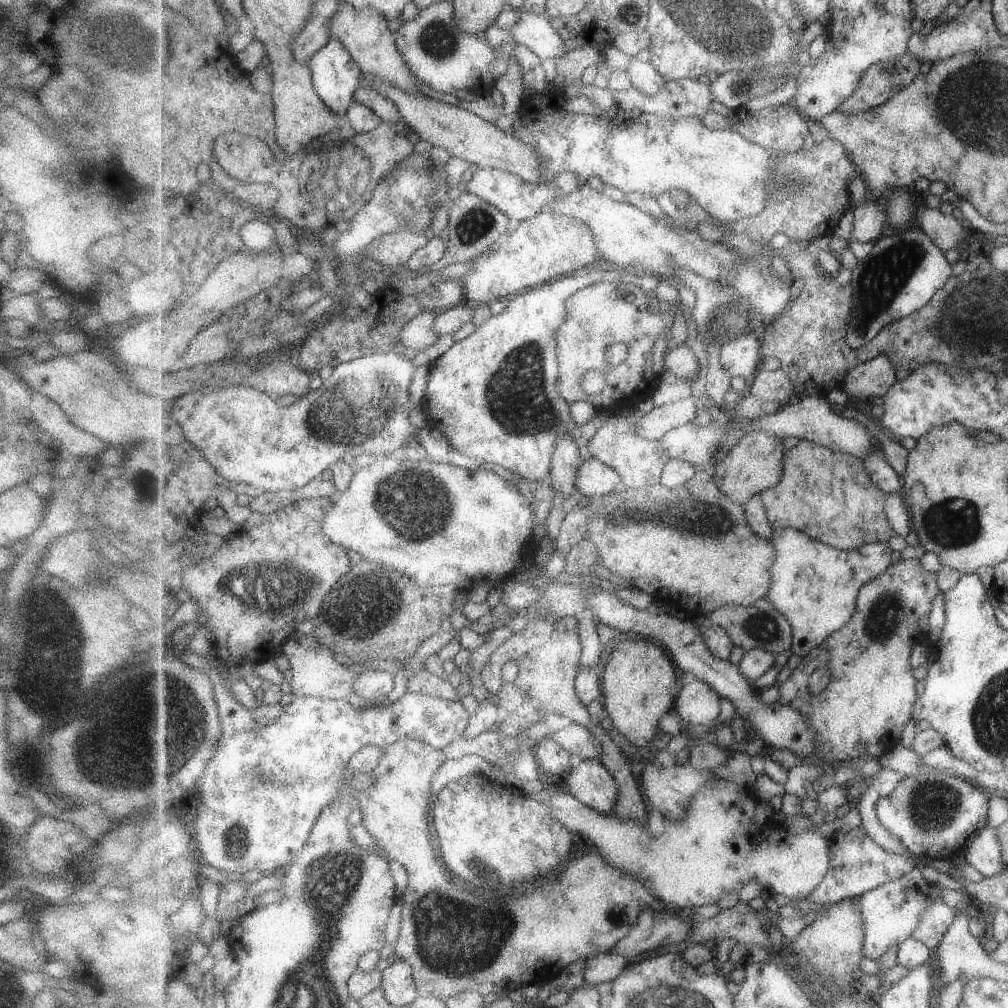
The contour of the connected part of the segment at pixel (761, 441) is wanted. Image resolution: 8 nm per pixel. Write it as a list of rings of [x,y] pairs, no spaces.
[[[755,431],[739,440],[738,444],[728,453],[728,456],[717,463],[713,472],[720,490],[732,502],[746,505],[751,498],[773,488],[784,477],[784,459],[786,450],[779,439],[762,431]]]

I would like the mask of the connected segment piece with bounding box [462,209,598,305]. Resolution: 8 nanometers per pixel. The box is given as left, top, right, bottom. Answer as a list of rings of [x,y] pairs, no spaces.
[[[546,209],[526,222],[514,224],[500,247],[491,256],[481,256],[473,264],[472,273],[462,280],[466,302],[489,305],[545,284],[553,278],[573,274],[597,260],[597,246],[591,228],[577,218]]]

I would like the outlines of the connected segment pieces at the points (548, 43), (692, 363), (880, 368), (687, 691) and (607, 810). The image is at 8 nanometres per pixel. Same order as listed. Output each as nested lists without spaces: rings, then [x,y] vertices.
[[[512,10],[517,12],[517,20],[507,30],[517,44],[533,50],[542,60],[555,61],[565,54],[565,42],[549,17]]]
[[[682,343],[670,349],[666,348],[665,350],[664,371],[661,374],[660,383],[665,382],[662,381],[662,375],[664,373],[677,377],[678,379],[700,382],[702,374],[699,369],[699,360],[697,360],[695,352],[687,344]]]
[[[885,354],[876,356],[875,359],[851,370],[841,390],[848,394],[854,404],[876,396],[884,398],[897,382],[895,371],[891,360]]]
[[[686,677],[679,687],[675,711],[687,725],[710,725],[721,714],[721,699],[706,681]]]
[[[597,759],[577,761],[562,785],[581,803],[601,815],[612,815],[620,799],[619,784]]]

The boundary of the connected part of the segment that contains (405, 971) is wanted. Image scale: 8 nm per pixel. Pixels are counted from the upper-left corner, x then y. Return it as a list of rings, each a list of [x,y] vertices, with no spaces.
[[[393,959],[382,972],[382,990],[386,998],[397,1007],[411,1006],[420,995],[413,968],[406,962]]]

